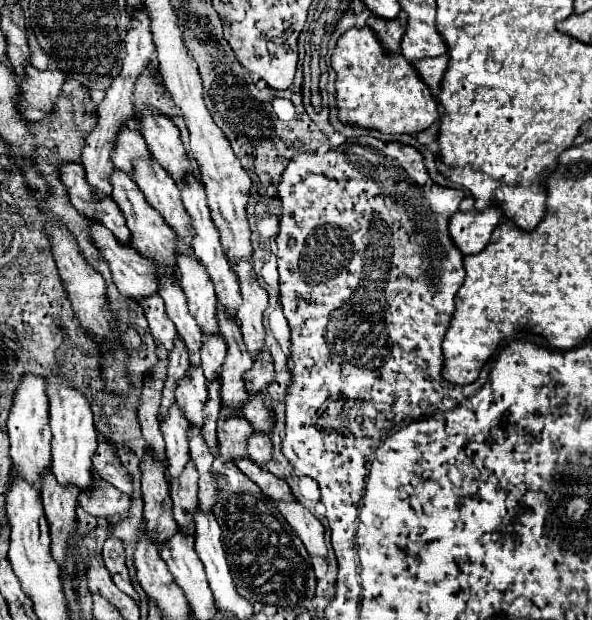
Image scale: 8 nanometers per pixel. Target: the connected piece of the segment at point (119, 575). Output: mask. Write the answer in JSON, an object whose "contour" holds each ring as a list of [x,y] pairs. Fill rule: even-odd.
{"contour":[[[108,537],[102,545],[102,559],[104,565],[108,569],[108,573],[112,575],[112,581],[116,583],[116,587],[120,591],[124,591],[126,595],[130,595],[132,599],[138,599],[138,593],[134,591],[130,577],[128,577],[128,569],[124,565],[124,547],[122,541],[116,541],[114,537]]]}

